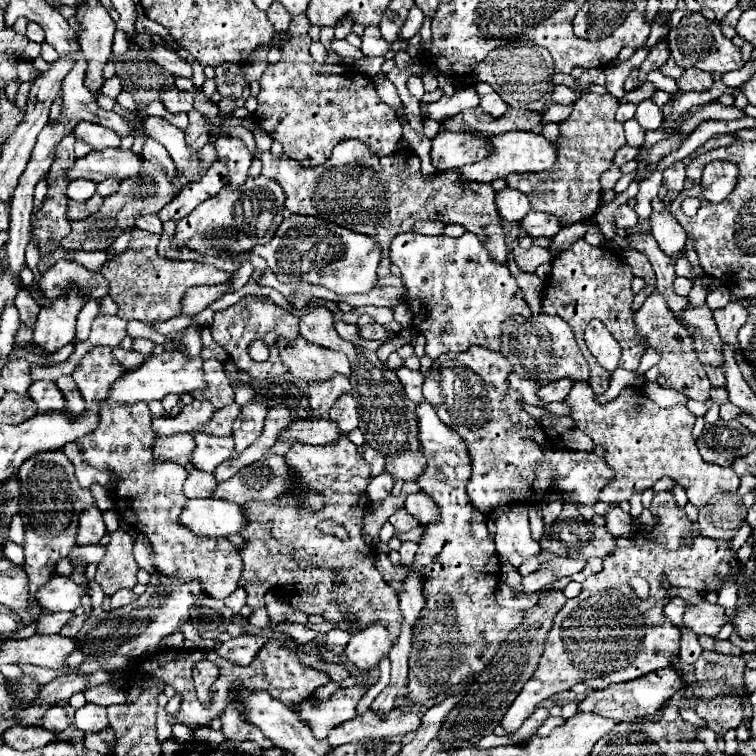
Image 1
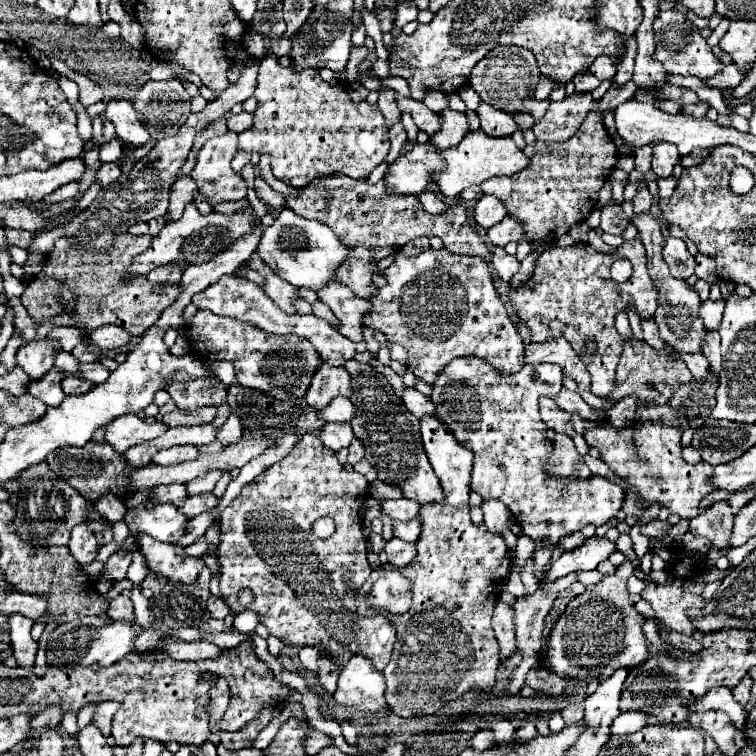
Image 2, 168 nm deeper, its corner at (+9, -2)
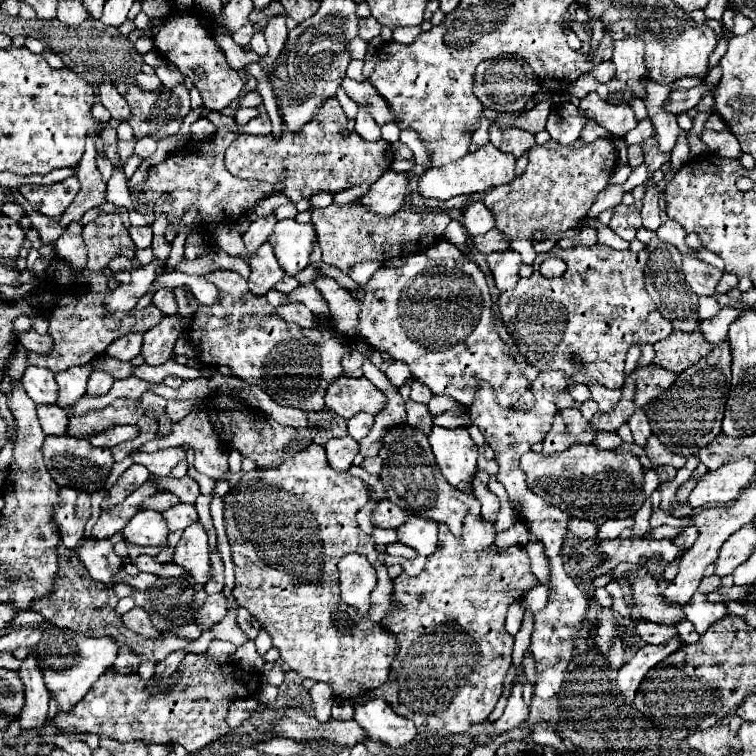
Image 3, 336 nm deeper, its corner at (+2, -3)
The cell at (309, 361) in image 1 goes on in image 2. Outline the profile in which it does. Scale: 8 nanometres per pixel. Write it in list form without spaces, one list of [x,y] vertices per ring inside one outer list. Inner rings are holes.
[[[322,360],[312,376],[310,388],[306,390],[306,402],[314,408],[324,408],[336,396],[350,396],[352,384],[350,374],[342,366],[330,366]]]

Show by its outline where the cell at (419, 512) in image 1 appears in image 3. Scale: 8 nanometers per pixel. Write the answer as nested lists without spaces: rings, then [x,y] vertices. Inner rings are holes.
[[[383,499],[375,505],[371,523],[373,527],[379,527],[379,529],[397,529],[401,527],[401,523],[405,523],[407,515],[409,515],[407,511],[401,511],[401,507],[391,503],[389,499]]]

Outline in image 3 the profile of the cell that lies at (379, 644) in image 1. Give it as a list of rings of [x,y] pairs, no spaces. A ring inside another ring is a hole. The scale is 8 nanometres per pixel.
[[[373,699],[355,707],[355,721],[367,731],[369,739],[389,747],[405,747],[417,737],[411,719],[399,717],[383,699]]]

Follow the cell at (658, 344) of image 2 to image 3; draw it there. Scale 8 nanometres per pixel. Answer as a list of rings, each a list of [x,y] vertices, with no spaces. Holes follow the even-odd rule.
[[[699,327],[693,333],[673,331],[667,339],[655,343],[653,363],[671,373],[681,373],[697,363],[697,359],[705,357],[709,351],[711,343],[703,337]]]

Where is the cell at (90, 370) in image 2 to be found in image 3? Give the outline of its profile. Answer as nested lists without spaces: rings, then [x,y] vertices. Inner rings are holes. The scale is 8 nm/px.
[[[81,365],[81,367],[71,367],[69,371],[61,371],[55,375],[57,385],[59,385],[59,405],[67,407],[73,405],[77,399],[85,395],[87,379],[91,375],[93,367],[91,365]]]

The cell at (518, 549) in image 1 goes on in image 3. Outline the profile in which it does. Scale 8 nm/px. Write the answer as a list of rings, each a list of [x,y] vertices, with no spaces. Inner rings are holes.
[[[473,477],[473,481],[471,481],[471,489],[473,489],[473,495],[481,501],[483,519],[485,521],[495,521],[495,517],[497,517],[497,513],[500,510],[499,498],[489,491],[487,485],[477,477]]]

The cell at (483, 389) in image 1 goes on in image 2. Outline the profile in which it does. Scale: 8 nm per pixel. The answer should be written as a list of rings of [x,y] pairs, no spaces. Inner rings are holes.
[[[454,358],[446,364],[446,368],[438,374],[436,382],[432,384],[430,402],[436,406],[436,418],[452,430],[452,434],[458,438],[458,442],[474,452],[474,470],[472,470],[472,490],[480,494],[484,500],[496,498],[504,502],[510,512],[518,518],[518,524],[526,536],[532,540],[548,538],[548,548],[536,548],[534,562],[536,562],[536,578],[542,578],[542,570],[546,570],[546,564],[552,558],[552,550],[556,548],[556,542],[572,534],[576,530],[582,530],[586,524],[606,524],[612,516],[618,514],[622,508],[622,494],[624,490],[598,474],[592,474],[590,478],[554,478],[550,472],[546,472],[550,454],[552,454],[552,442],[546,438],[546,424],[540,418],[538,412],[538,398],[540,396],[556,396],[562,388],[562,370],[556,364],[524,364],[524,368],[516,374],[502,376],[494,366],[490,366],[484,358]]]

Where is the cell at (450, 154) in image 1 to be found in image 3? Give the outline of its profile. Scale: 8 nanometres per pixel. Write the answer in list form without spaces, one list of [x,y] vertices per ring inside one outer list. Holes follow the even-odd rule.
[[[389,169],[361,197],[361,205],[373,211],[375,215],[393,215],[405,205],[405,199],[407,199],[407,173],[395,173]]]

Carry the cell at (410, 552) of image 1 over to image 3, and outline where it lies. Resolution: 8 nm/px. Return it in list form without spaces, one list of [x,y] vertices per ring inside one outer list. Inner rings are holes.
[[[415,557],[415,559],[405,559],[403,561],[403,571],[413,577],[413,575],[419,575],[423,571],[423,565],[425,565],[425,557]]]

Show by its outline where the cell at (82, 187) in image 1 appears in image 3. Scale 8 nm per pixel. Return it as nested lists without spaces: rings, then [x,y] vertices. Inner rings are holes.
[[[67,177],[65,181],[53,183],[53,185],[23,185],[19,187],[21,195],[31,203],[33,209],[37,209],[41,215],[51,217],[53,221],[59,221],[65,209],[73,203],[80,183],[77,177]]]

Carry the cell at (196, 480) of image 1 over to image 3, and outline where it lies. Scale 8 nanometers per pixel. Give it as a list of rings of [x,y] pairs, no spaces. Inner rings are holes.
[[[155,493],[151,497],[147,497],[143,503],[141,503],[141,509],[151,509],[151,511],[167,511],[169,507],[177,505],[179,499],[173,495],[173,493]]]

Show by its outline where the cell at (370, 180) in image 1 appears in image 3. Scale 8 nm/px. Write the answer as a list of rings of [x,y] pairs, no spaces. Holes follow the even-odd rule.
[[[355,203],[347,205],[329,205],[325,209],[313,209],[313,225],[317,231],[317,239],[323,251],[323,263],[339,267],[343,273],[361,261],[361,259],[391,259],[405,257],[409,253],[421,253],[429,245],[433,245],[443,233],[447,223],[451,221],[445,213],[397,211],[395,215],[381,217],[357,207]]]

